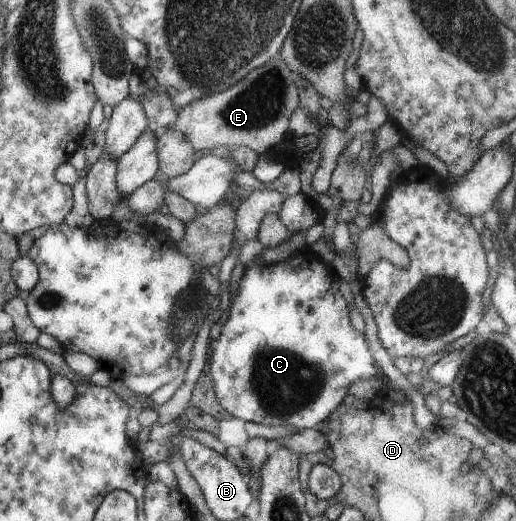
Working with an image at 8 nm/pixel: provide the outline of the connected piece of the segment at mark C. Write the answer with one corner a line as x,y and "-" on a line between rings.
298,251
290,257
277,263
249,262
244,270
237,291
232,295
232,304
230,304
230,315
221,329
221,336
218,337
212,345
210,356
210,372
215,382
214,390
218,402
222,408
238,416
245,421
258,422
258,424
267,424
268,426
291,427
293,430
313,428
318,423
323,423
333,410
338,408
344,396
348,392
348,386
358,380
370,380
370,378
384,377
381,367
377,365
372,357
372,352
364,339
364,334
354,329
350,323
350,307
342,296
339,289
339,282
326,262
318,260
310,261
307,251

